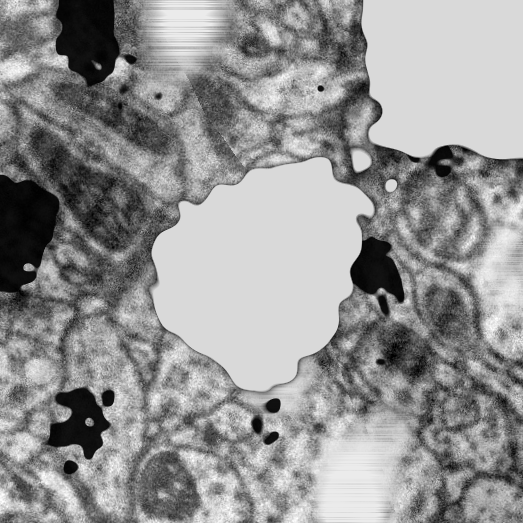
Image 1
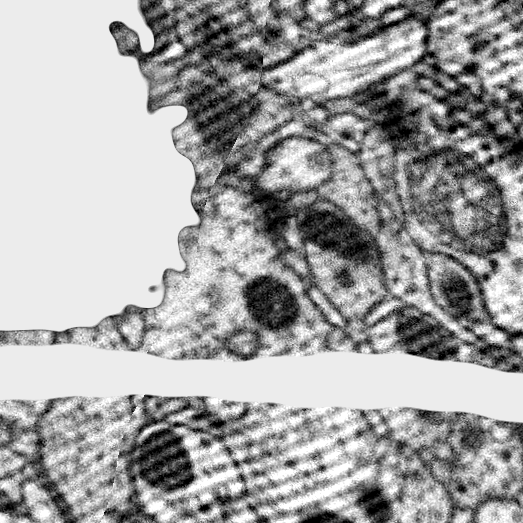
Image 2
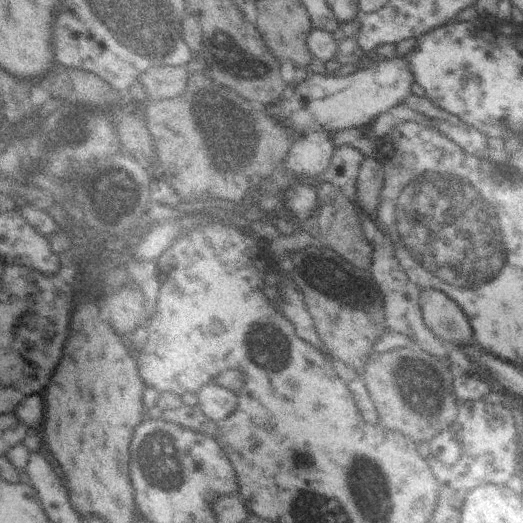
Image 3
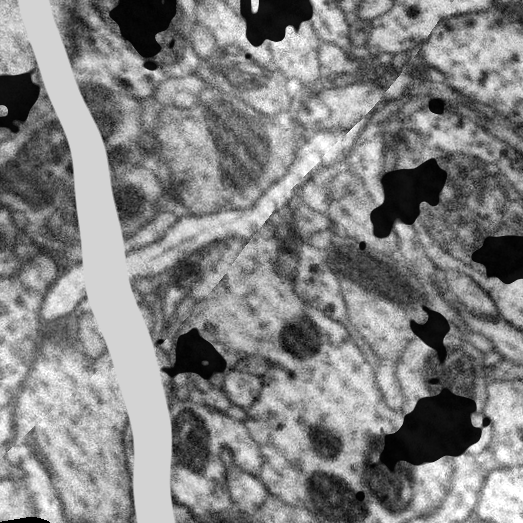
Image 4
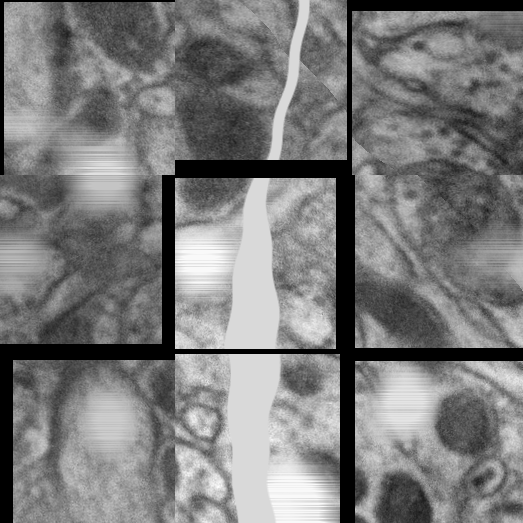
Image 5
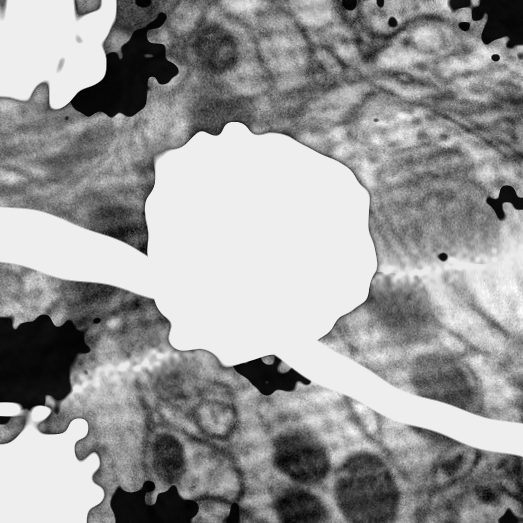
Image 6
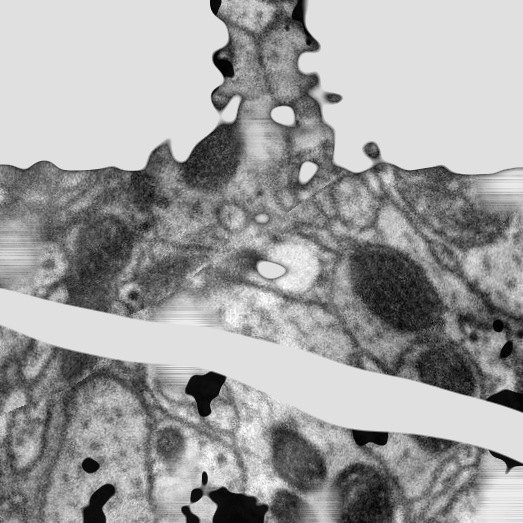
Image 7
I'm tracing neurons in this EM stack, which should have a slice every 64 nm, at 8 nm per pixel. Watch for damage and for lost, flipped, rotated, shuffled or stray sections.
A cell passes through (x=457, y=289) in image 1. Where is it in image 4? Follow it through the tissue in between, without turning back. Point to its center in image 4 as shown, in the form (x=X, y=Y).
(x=466, y=290)

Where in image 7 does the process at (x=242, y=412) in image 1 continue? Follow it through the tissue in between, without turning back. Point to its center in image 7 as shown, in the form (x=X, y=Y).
(x=219, y=414)

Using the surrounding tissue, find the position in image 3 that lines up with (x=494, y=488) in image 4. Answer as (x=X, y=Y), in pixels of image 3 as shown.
(x=471, y=501)

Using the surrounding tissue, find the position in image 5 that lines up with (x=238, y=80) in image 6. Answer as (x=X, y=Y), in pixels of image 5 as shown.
(x=242, y=94)

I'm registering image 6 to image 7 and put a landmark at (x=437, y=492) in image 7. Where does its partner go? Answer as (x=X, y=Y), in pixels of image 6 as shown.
(x=438, y=486)

